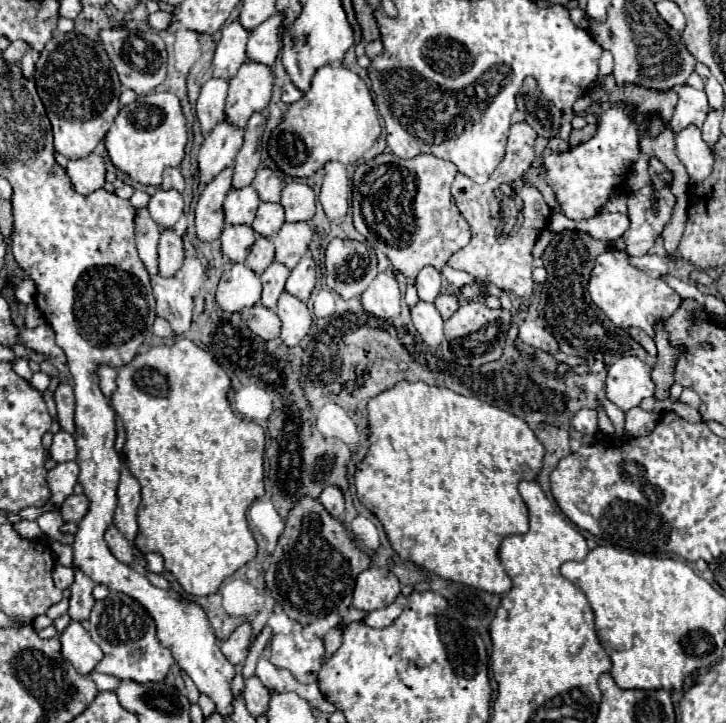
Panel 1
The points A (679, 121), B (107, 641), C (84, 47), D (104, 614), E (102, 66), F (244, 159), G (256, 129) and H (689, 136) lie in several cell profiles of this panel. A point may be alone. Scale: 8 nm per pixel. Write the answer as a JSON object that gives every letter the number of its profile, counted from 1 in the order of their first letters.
{"A":1,"B":2,"C":3,"D":2,"E":3,"F":4,"G":4,"H":5}

